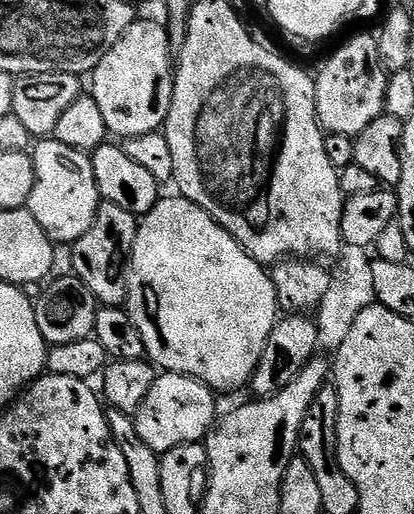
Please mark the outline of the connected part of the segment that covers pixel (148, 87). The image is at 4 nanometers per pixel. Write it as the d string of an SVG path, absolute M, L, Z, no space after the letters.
M138 18L128 26L120 42L100 58L92 73L94 81L88 84L88 92L94 97L96 106L100 106L100 114L104 114L107 133L114 135L115 132L121 138L129 138L152 134L165 125L172 106L176 67L170 55L172 49L167 25Z

